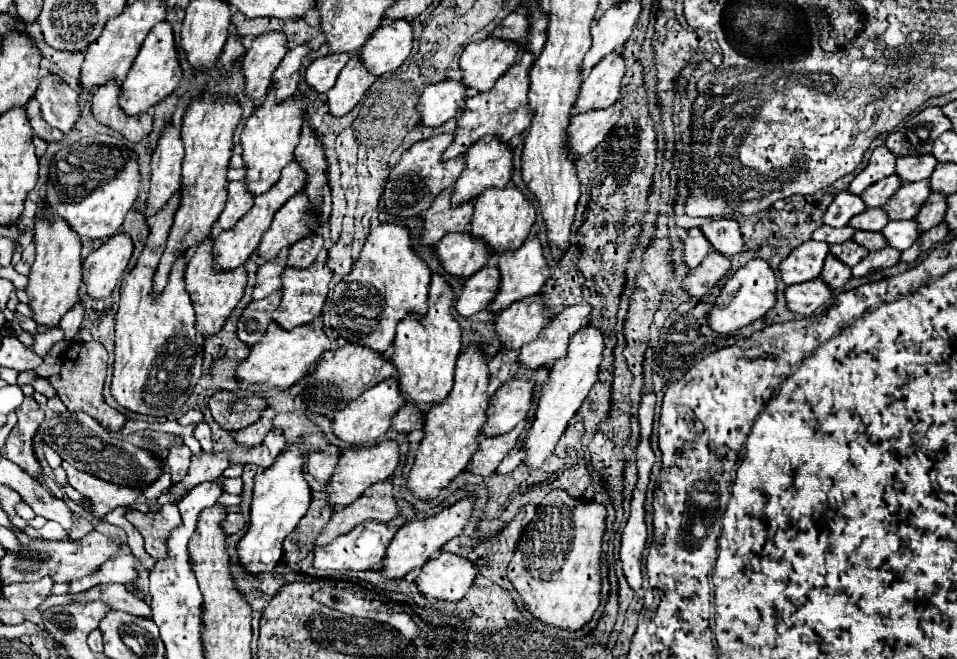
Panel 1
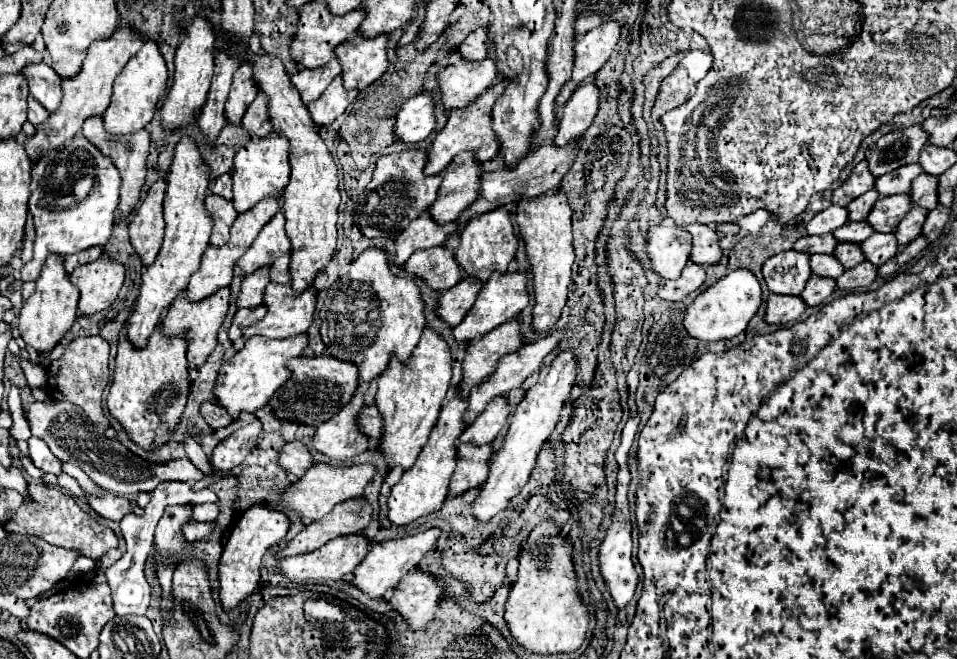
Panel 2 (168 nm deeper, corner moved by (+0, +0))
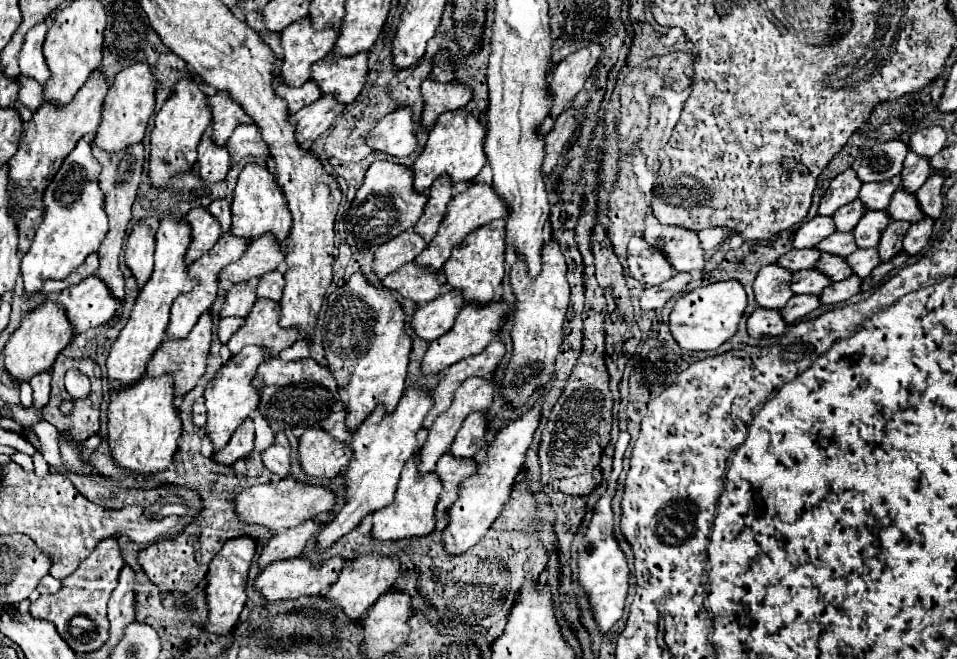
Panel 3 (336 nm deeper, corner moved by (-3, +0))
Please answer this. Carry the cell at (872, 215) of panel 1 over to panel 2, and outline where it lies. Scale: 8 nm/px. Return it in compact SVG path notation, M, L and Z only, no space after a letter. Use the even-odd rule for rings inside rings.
M848 222L844 226L840 226L834 236L838 242L850 242L850 244L860 244L864 242L868 236L872 236L874 230L866 224L866 222Z

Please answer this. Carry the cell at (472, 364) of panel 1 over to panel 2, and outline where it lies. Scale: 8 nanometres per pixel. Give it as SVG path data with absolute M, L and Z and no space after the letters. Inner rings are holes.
M456 394L452 398L448 398L448 402L444 404L430 436L428 436L428 444L424 444L424 448L420 450L420 456L416 458L416 464L404 472L404 476L400 478L400 482L392 488L390 496L388 496L388 520L396 526L406 526L412 524L414 520L434 514L442 508L446 496L448 496L448 484L452 478L452 472L456 468L456 444L460 434L464 432L464 424L462 424L462 414L466 412L468 402L458 398Z

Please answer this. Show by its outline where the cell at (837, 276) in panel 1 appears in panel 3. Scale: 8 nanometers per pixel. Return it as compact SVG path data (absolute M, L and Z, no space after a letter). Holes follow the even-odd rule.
M799 294L799 296L793 296L781 310L781 316L785 318L787 324L795 322L795 320L801 320L805 318L809 312L817 310L821 306L821 300L819 296L811 296L811 294Z

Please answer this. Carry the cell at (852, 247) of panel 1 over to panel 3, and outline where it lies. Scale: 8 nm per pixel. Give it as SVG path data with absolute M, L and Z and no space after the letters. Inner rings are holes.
M805 268L793 274L793 292L795 294L821 294L823 288L827 288L831 280L819 272L817 268Z

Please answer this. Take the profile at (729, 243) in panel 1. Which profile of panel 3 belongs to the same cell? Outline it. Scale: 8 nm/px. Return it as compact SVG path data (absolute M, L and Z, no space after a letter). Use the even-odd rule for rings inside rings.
M655 224L643 230L643 238L653 246L661 248L663 252L667 252L677 272L703 270L705 266L705 252L701 248L699 236L689 228Z

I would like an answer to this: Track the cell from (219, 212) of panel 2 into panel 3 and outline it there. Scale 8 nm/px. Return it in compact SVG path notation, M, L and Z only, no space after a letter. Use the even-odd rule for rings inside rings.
M207 208L189 210L185 220L193 228L193 240L191 240L191 248L187 252L187 264L191 264L215 246L223 228L221 228L219 220Z

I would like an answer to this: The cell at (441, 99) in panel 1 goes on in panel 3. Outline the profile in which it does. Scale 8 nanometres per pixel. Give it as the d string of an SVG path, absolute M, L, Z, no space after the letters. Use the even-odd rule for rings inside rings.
M409 106L391 112L383 118L375 130L367 136L367 144L373 150L381 150L385 154L405 158L417 148L417 134L415 134L415 120L413 110Z

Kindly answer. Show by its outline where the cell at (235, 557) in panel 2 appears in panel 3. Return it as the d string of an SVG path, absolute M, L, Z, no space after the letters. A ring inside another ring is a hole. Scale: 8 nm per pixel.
M239 536L239 538L231 538L227 540L227 544L223 544L221 552L211 560L209 564L209 572L207 572L207 602L209 602L209 622L207 622L207 630L215 632L215 634L227 634L231 632L237 622L239 622L239 614L245 606L247 600L247 580L249 580L249 566L251 560L255 556L255 540L251 536Z

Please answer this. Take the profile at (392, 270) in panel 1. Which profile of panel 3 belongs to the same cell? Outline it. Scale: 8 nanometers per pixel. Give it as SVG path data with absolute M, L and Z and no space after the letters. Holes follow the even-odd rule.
M355 272L349 282L327 296L323 348L329 362L327 366L339 384L339 400L345 402L349 412L349 430L359 428L377 404L383 404L387 410L397 406L405 392L411 346L413 340L407 332L407 314L403 306L393 298L389 288L371 284L363 272Z

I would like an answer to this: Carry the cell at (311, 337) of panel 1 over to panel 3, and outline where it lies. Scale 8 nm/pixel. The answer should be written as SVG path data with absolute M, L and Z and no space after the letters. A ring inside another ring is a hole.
M247 346L237 356L233 356L225 366L221 366L219 374L207 384L205 388L205 406L207 406L207 436L211 438L215 452L227 444L227 440L233 436L233 432L243 424L245 418L249 418L251 412L259 408L259 388L253 386L253 378L257 372L257 366L267 358L269 350L261 346Z

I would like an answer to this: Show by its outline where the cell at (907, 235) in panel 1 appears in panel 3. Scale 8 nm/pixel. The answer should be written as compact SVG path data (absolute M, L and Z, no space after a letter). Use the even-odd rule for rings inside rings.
M859 248L851 256L847 256L847 264L855 268L855 274L861 278L867 278L879 264L879 250L877 248Z

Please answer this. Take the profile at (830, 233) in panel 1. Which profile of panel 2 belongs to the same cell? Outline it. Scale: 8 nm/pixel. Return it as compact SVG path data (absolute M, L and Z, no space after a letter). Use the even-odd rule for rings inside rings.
M832 234L804 236L792 248L798 252L808 252L808 254L832 254L836 248L836 240Z

